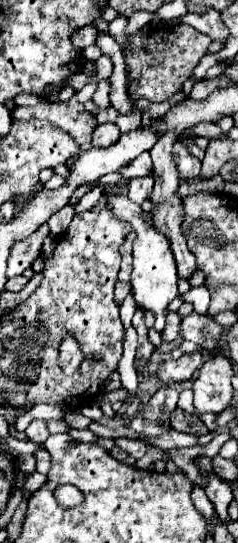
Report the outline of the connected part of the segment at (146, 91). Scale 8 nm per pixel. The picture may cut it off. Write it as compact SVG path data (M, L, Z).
M175 24L173 30L167 32L147 32L147 34L131 34L131 48L123 50L127 68L131 78L139 82L133 98L149 98L153 102L163 102L173 98L173 94L181 92L183 82L191 76L193 68L199 64L201 56L207 54L211 38L197 32L187 24Z

